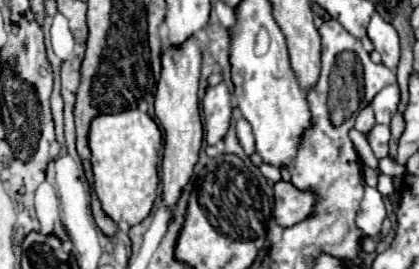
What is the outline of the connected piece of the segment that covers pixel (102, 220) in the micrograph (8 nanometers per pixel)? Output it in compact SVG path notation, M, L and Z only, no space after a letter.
M92 193L92 213L94 213L94 219L96 219L96 225L100 227L100 231L104 233L104 235L108 235L108 237L112 237L112 235L116 235L116 231L118 231L118 227L116 227L116 223L102 211L102 207L100 207L100 201L98 201L98 197Z

